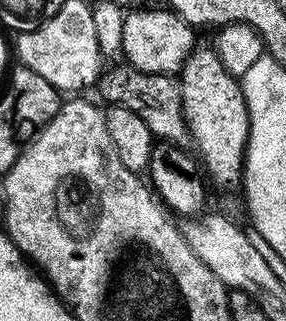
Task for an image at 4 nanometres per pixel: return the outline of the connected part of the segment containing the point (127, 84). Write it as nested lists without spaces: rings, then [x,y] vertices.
[[[125,67],[122,68],[116,69],[115,72],[103,71],[96,85],[96,91],[99,92],[101,98],[109,105],[126,107],[136,112],[146,122],[146,126],[155,139],[179,146],[187,145],[191,139],[189,128],[183,117],[181,81],[172,74],[157,76],[146,72],[129,72]]]

